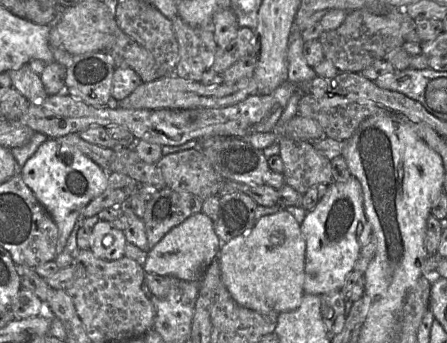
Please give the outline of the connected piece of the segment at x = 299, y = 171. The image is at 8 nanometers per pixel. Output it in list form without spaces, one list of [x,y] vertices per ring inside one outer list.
[[[280,135],[277,141],[280,148],[279,157],[283,161],[283,175],[285,183],[304,195],[314,185],[325,184],[327,186],[335,183],[330,160],[321,155],[312,142],[305,140],[294,140],[290,137]]]

